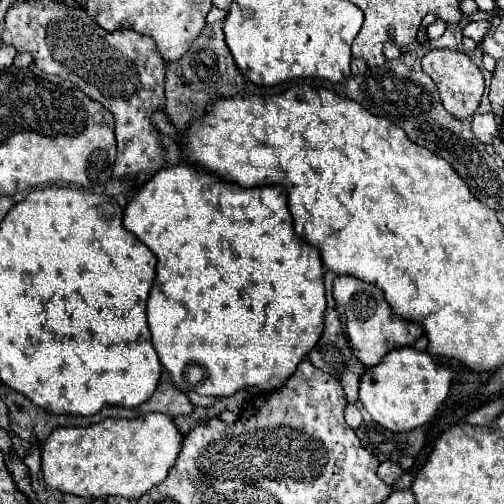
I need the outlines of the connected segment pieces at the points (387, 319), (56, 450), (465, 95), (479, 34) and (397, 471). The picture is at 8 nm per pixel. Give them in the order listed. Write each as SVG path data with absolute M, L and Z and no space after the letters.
M337 276L333 282L333 298L335 298L335 308L341 316L345 334L349 338L353 356L365 368L379 364L381 358L393 348L413 346L415 340L421 338L423 334L423 328L419 324L413 324L395 316L383 298L383 292L373 284L365 284L361 280L355 280L353 276Z
M151 412L139 418L107 418L87 428L57 428L43 444L41 468L45 484L59 492L83 498L107 498L107 496L139 498L145 492L149 492L149 488L159 486L167 478L167 472L175 466L181 444L183 434L179 432L171 416Z
M449 48L429 50L423 56L421 66L433 78L433 82L437 84L439 94L441 94L441 102L443 102L447 112L451 112L457 118L467 118L467 116L475 114L475 110L481 102L481 94L483 94L485 84L483 84L481 70L471 62L471 58L467 54L457 52L457 50L449 50Z
M469 22L469 24L463 28L463 36L473 38L475 42L481 42L481 40L483 40L483 36L487 34L487 28L489 28L489 24L487 24L487 22L483 22L483 24Z
M385 460L381 462L379 468L377 468L377 476L379 476L385 484L393 484L401 474L403 474L403 470L401 470L399 464L393 462L393 460Z

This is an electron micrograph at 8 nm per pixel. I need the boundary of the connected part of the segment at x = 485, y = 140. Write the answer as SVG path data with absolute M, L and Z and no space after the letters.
M491 112L489 114L475 114L471 120L471 130L481 144L491 144L493 138L499 134L499 126L497 126L495 116Z

